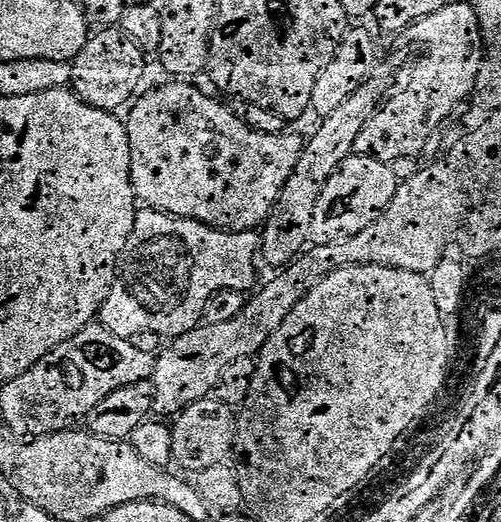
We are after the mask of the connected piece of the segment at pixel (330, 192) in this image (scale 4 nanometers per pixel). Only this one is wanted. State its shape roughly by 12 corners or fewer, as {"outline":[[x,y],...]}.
{"outline":[[344,158],[321,187],[313,234],[355,236],[399,185],[392,165]]}

